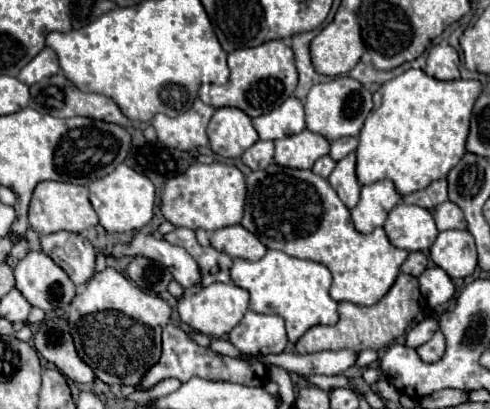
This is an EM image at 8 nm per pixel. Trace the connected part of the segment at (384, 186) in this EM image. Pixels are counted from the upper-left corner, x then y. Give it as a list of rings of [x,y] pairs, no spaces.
[[[384,179],[372,185],[364,185],[360,191],[358,205],[350,211],[352,223],[360,233],[370,233],[376,227],[382,227],[386,213],[400,201],[400,195],[394,189],[394,183]]]

